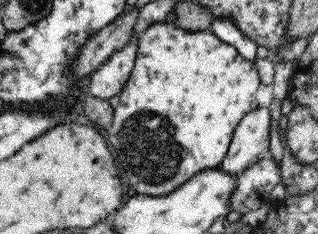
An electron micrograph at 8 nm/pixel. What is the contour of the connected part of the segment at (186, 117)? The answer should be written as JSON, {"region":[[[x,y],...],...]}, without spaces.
{"region":[[[158,21],[149,25],[149,27],[138,36],[134,69],[130,73],[129,79],[119,95],[120,104],[114,110],[111,127],[108,130],[101,130],[101,132],[109,143],[110,151],[114,157],[114,163],[120,168],[121,173],[125,173],[127,181],[132,184],[136,193],[150,196],[165,196],[175,191],[175,189],[191,179],[196,173],[205,171],[205,169],[217,169],[227,153],[234,129],[239,125],[239,121],[241,121],[247,113],[257,109],[255,94],[261,84],[258,69],[254,65],[254,62],[243,58],[237,50],[235,50],[233,45],[223,42],[219,37],[215,36],[212,31],[189,31],[179,27],[173,21]]]}

